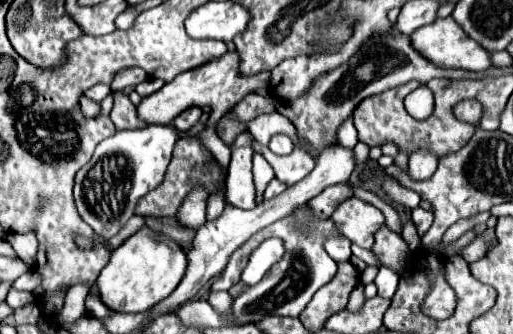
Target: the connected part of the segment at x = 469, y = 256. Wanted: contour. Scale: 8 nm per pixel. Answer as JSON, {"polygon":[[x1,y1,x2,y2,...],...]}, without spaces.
{"polygon":[[487,228,483,234,479,234,473,242,469,242,465,248,463,248,463,258,467,262,475,262,479,258,483,258,487,252,489,252,489,242,497,244,497,236,495,236,495,230,493,228]]}

